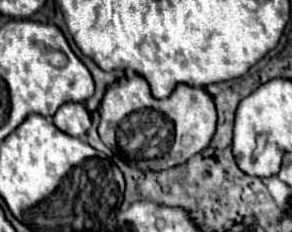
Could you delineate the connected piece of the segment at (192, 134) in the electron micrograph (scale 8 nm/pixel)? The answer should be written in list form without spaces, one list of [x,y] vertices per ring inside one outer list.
[[[139,74],[111,84],[101,100],[99,114],[99,136],[105,146],[111,146],[125,164],[139,170],[169,170],[185,164],[209,146],[217,128],[215,104],[205,88],[179,84],[169,98],[157,100],[151,96],[149,82]]]

